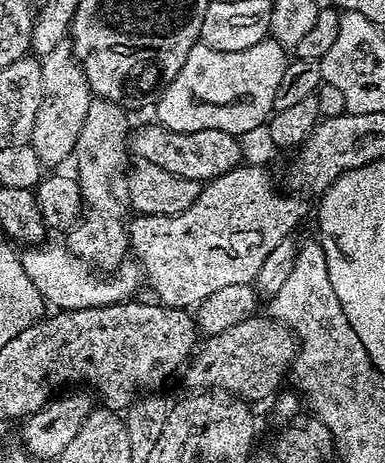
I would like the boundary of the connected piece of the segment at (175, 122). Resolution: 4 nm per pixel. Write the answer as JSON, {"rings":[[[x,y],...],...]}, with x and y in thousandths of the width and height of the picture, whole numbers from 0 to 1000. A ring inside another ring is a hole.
{"rings":[[[694,80],[621,112],[577,112],[517,91],[488,114],[478,149],[405,216],[408,263],[449,283],[571,279],[621,296],[694,263],[712,240],[717,190],[748,134],[745,104],[719,84]]]}

